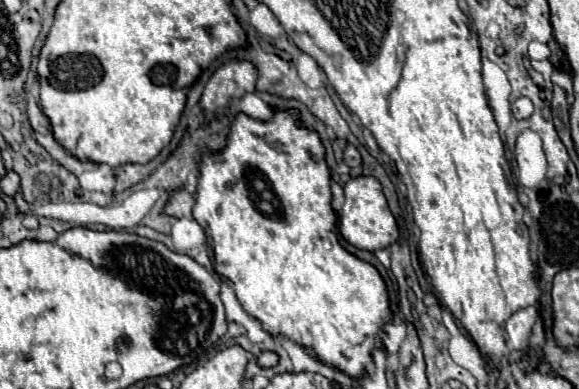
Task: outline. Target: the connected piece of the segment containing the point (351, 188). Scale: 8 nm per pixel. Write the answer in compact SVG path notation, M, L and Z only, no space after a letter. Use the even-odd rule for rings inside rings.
M357 176L345 184L345 202L343 202L343 210L341 210L339 230L349 244L353 244L361 250L369 250L369 252L387 248L389 244L393 244L397 240L397 236L399 236L397 222L387 206L383 188L377 178Z

